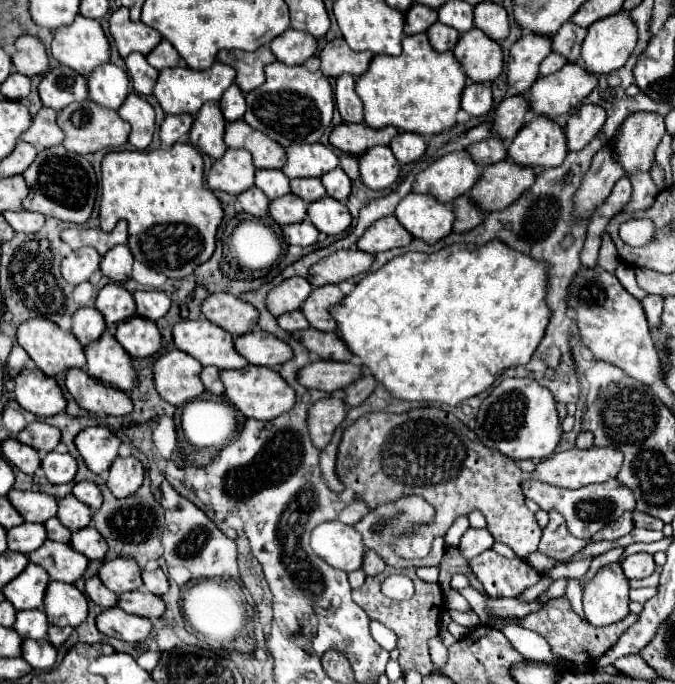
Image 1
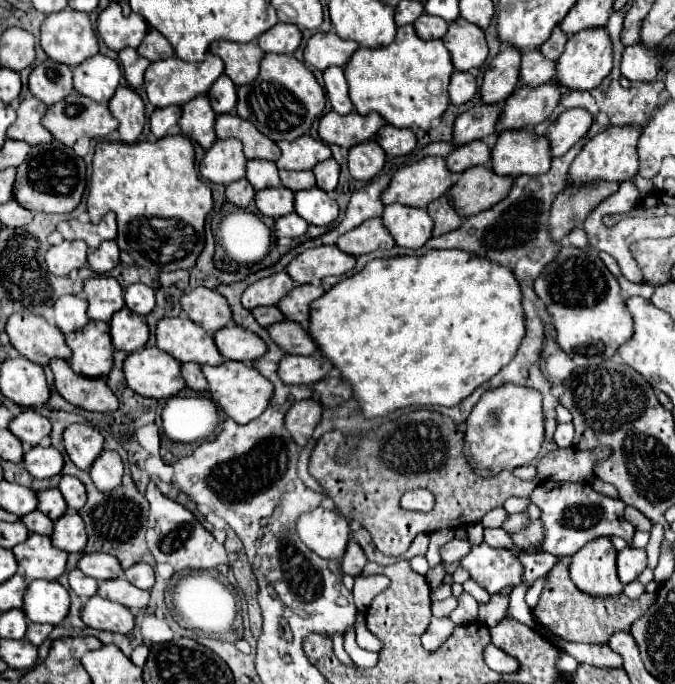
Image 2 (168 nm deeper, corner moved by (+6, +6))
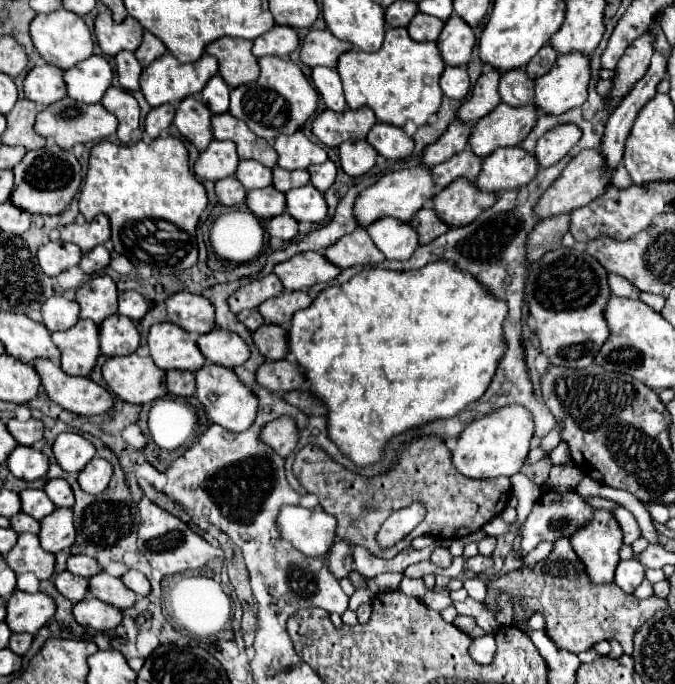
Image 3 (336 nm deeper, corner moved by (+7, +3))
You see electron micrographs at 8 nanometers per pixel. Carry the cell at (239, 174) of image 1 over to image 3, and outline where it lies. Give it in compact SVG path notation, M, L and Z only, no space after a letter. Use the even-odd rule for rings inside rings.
M213 140L207 150L203 150L195 162L195 174L199 180L211 180L217 182L221 178L233 176L239 164L237 146L231 140ZM205 174L211 174L205 178Z

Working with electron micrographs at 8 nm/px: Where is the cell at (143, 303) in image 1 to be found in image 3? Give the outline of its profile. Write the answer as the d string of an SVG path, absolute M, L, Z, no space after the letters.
M127 290L119 294L119 312L131 320L141 320L147 314L147 302L145 298L135 292L135 290Z

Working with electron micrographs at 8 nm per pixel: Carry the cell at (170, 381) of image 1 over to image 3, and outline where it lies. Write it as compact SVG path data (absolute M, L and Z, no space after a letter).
M115 356L103 366L103 378L109 388L125 402L149 404L167 396L165 370L157 368L151 356Z

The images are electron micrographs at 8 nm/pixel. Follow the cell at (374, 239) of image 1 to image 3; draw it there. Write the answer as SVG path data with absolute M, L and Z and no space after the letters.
M357 228L353 234L339 238L337 244L325 250L325 258L339 268L351 268L355 264L379 264L385 260L365 228Z

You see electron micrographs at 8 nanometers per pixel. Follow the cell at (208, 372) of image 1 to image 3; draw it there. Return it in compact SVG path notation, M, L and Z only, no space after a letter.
M167 370L167 388L173 396L189 398L195 394L195 374L189 370Z

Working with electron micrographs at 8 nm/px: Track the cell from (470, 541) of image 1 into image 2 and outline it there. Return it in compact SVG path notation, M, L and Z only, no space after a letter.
M452 539L450 543L446 543L446 545L440 547L440 557L442 557L442 561L446 565L448 563L458 563L458 559L466 557L468 551L470 551L468 539L464 539L464 541L462 539Z

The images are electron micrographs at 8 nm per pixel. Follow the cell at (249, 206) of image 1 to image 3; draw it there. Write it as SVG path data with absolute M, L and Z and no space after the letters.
M229 176L229 178L223 178L215 184L215 192L217 192L217 198L221 204L225 206L237 206L237 204L243 204L245 202L245 188L241 186L241 182L235 178L235 176Z

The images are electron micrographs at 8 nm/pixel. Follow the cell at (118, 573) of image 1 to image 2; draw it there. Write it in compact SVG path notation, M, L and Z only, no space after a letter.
M84 553L78 561L78 569L84 575L94 577L98 581L114 579L122 573L118 559L114 559L112 555L106 555L106 553Z

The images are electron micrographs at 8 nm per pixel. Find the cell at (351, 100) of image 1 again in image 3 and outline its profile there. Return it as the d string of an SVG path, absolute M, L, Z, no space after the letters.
M313 68L311 80L317 88L317 92L321 94L323 102L327 104L327 108L335 110L335 112L343 112L347 108L345 102L345 94L343 94L343 82L339 78L339 72L333 68Z

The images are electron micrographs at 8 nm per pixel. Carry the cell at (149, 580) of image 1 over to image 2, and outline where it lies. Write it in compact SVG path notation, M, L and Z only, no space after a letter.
M148 563L132 565L130 569L124 571L124 575L132 585L136 585L140 589L152 589L152 585L154 585L154 569Z

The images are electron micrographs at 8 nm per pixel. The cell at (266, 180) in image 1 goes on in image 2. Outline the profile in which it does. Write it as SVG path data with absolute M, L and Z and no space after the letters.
M262 159L248 161L246 163L246 179L256 191L268 189L268 187L280 187L278 169L272 161L262 161Z

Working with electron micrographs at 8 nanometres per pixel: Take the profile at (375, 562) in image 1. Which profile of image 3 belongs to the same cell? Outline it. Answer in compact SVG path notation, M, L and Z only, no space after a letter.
M337 538L335 546L331 546L329 550L329 568L337 578L349 578L349 574L353 572L351 546L347 542L341 542L341 538Z

